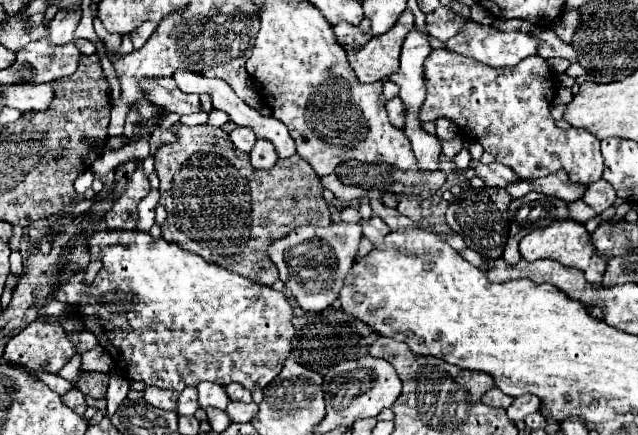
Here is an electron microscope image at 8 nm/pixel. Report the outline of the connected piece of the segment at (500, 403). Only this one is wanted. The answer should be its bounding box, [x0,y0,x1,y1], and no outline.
[482,388,512,408]

